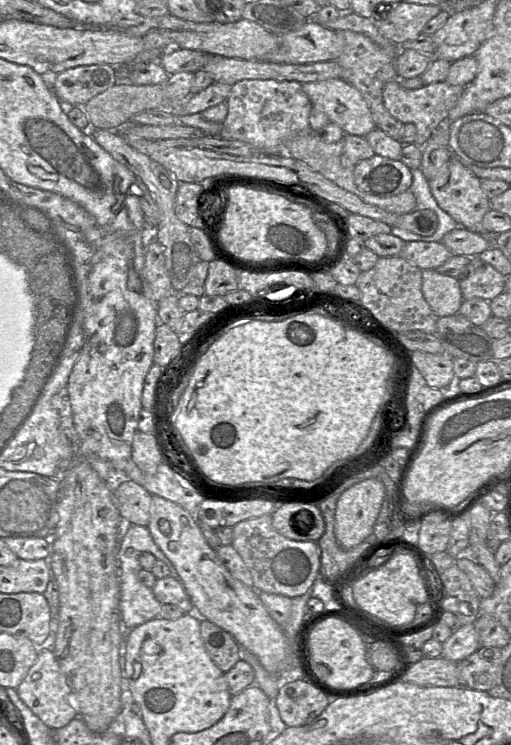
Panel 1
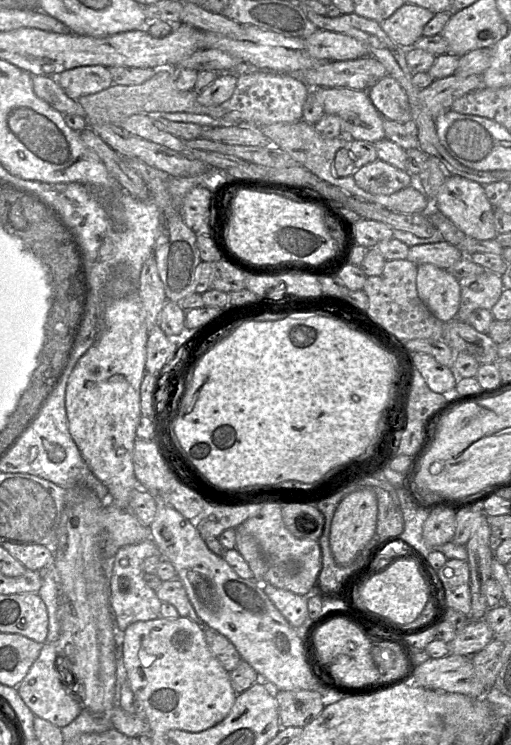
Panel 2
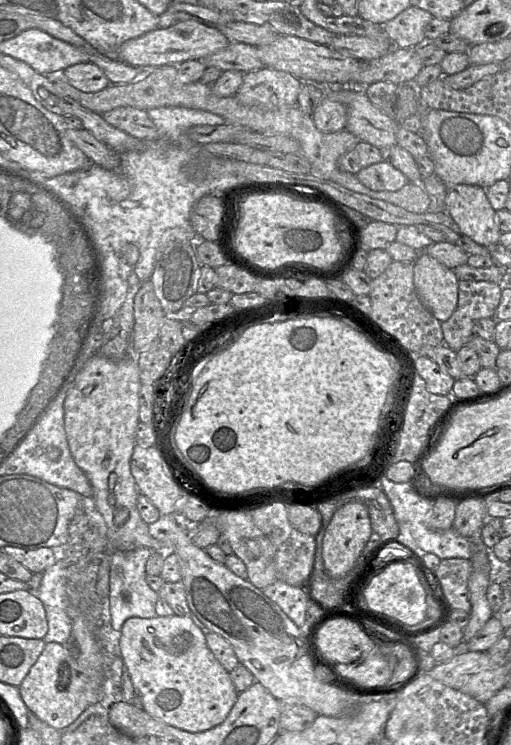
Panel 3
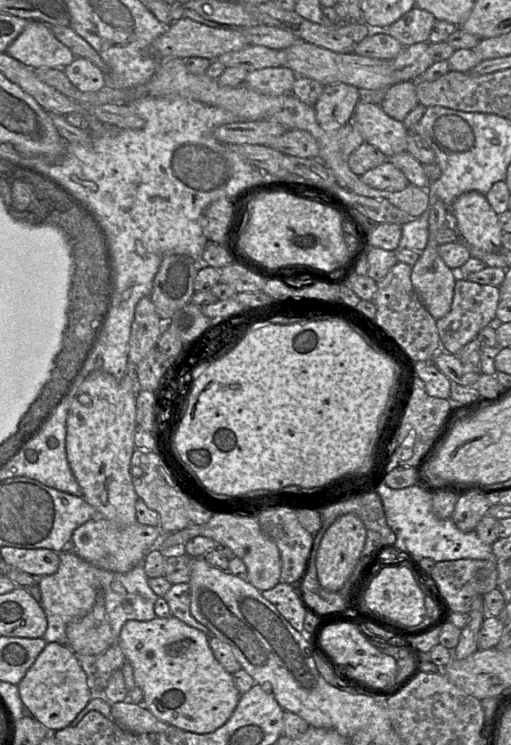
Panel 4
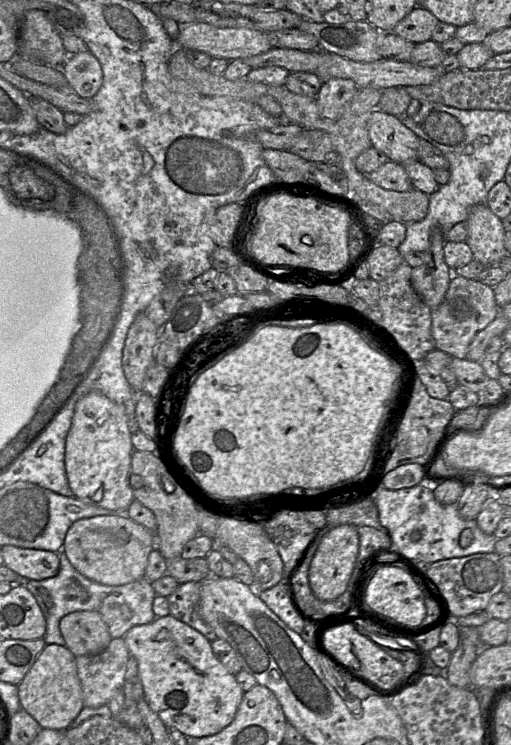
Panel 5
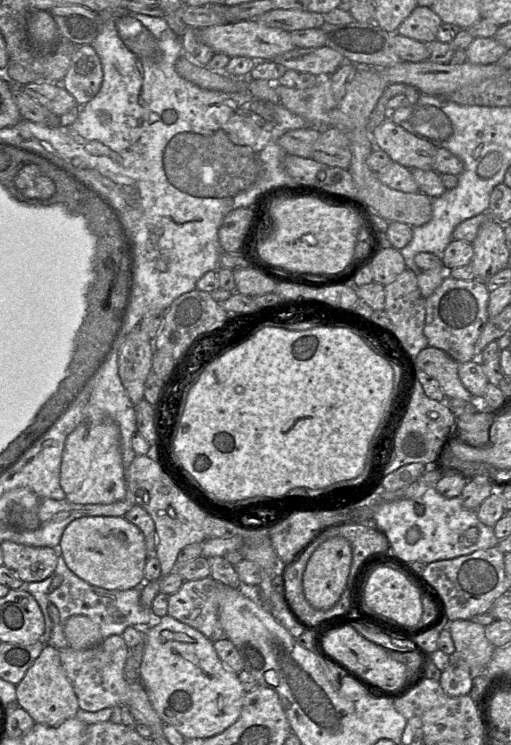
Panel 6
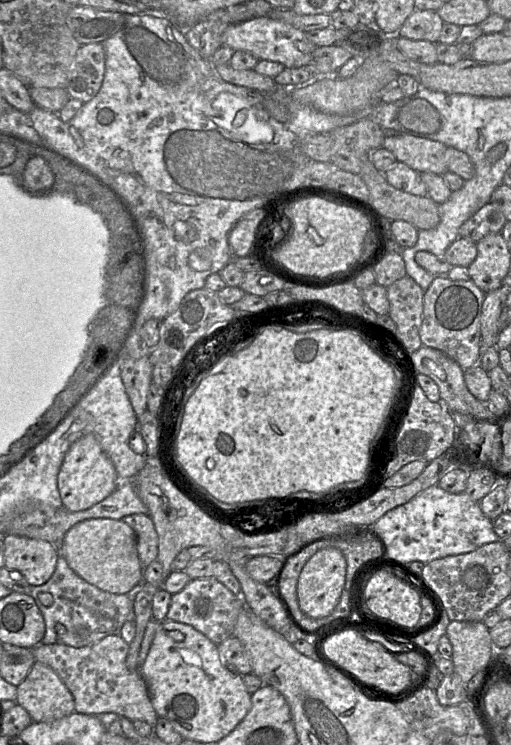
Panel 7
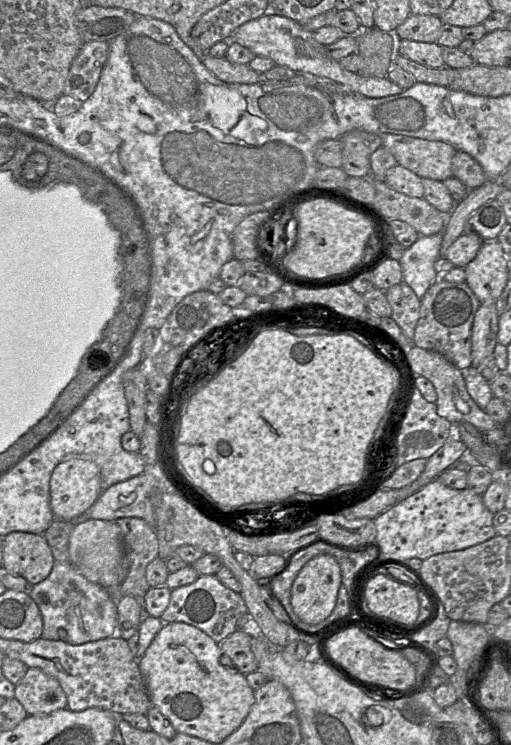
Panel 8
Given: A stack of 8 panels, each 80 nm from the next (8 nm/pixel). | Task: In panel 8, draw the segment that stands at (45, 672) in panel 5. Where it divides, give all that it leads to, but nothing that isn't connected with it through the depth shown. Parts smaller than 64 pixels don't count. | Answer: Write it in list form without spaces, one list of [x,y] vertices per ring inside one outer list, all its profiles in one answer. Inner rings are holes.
[[[28,668],[15,685],[15,698],[28,715],[48,714],[67,707],[60,683],[38,668]]]

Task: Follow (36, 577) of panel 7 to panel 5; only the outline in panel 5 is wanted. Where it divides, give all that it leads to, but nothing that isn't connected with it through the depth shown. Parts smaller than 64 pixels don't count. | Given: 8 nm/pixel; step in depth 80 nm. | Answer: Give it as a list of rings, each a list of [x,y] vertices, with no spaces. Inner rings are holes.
[[[13,545],[1,547],[4,565],[17,573],[20,579],[43,580],[59,572],[58,553],[47,550],[20,548]]]

